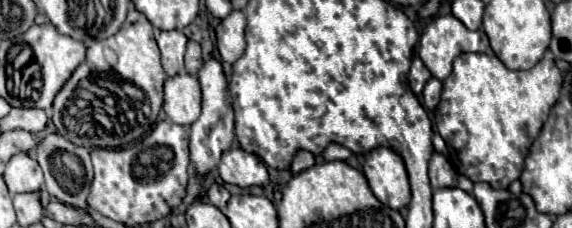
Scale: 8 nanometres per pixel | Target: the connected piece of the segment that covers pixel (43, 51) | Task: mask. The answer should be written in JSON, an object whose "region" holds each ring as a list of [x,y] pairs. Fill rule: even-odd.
{"region":[[[50,22],[46,24],[34,24],[32,28],[28,28],[28,32],[22,36],[22,40],[26,44],[30,44],[30,48],[34,50],[34,60],[40,64],[40,72],[42,72],[42,88],[40,88],[40,96],[36,100],[30,100],[28,106],[32,108],[42,108],[42,110],[50,110],[54,96],[58,94],[60,86],[64,86],[64,82],[72,76],[72,72],[76,70],[76,66],[80,62],[84,62],[86,58],[86,46],[84,42],[78,42],[70,36],[60,34]]]}

